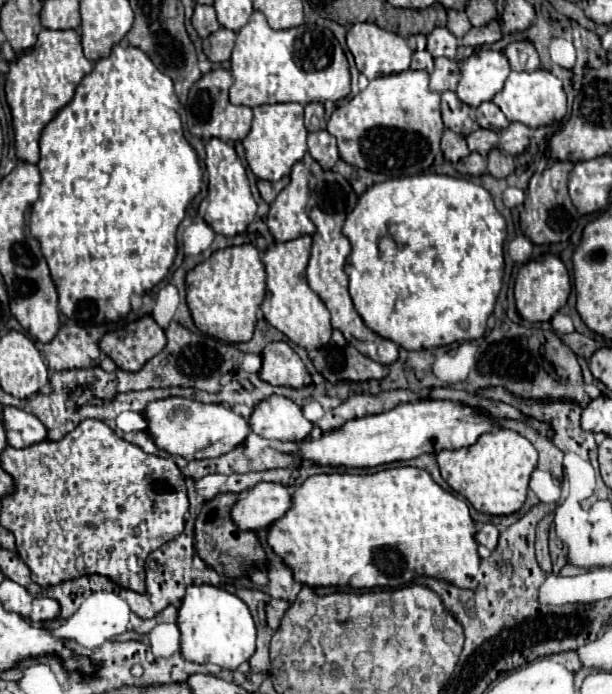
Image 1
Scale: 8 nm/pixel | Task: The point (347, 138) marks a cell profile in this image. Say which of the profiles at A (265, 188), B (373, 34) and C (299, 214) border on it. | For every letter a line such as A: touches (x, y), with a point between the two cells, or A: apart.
A: apart
B: touches (388, 74)
C: apart

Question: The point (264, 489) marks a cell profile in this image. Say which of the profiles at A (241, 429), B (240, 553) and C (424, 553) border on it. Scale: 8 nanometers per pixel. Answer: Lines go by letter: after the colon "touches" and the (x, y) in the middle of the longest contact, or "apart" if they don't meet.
A: apart
B: touches (233, 518)
C: touches (286, 511)

